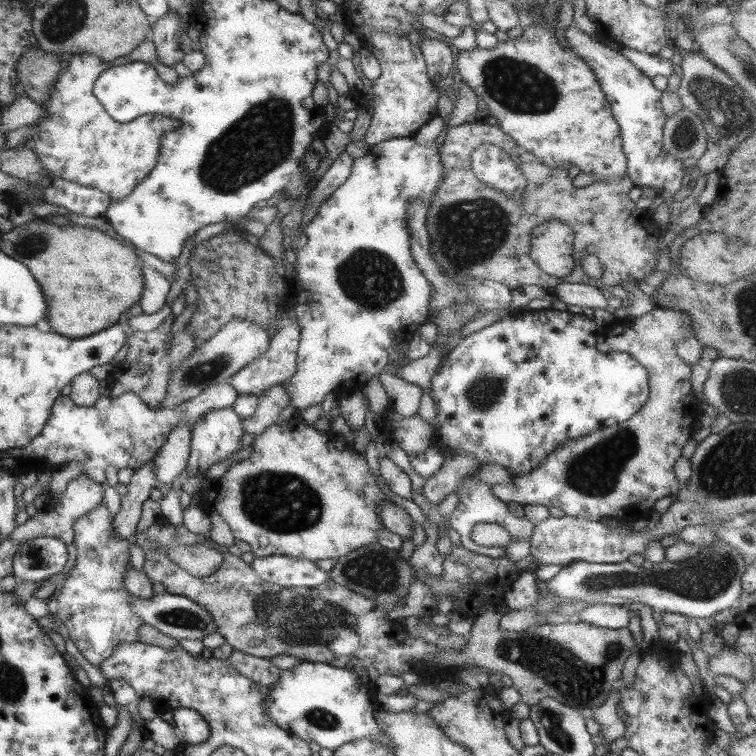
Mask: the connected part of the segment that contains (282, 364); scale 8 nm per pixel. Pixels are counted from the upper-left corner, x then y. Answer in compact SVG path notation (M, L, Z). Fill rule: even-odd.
M283 323L280 329L269 339L267 350L230 376L228 383L235 390L236 396L260 395L262 391L272 387L273 384L285 382L296 369L296 350L299 339L300 328L295 323Z

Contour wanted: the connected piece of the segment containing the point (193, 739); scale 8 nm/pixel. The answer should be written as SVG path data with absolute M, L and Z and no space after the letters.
M177 708L168 713L171 725L183 743L197 744L208 739L209 727L200 714L188 708Z

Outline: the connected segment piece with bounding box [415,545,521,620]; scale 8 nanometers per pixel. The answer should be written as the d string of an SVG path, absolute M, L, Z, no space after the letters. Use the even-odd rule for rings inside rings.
M451 546L450 553L443 558L442 573L438 577L426 574L424 571L415 571L416 579L427 585L437 600L440 596L449 596L452 602L451 613L456 613L463 618L474 620L479 616L479 611L491 607L497 609L503 616L509 608L502 604L502 596L509 590L510 584L521 573L505 555L499 558L490 558L474 554L463 547Z

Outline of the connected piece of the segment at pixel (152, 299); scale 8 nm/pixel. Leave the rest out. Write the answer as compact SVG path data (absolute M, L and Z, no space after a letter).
M147 265L142 266L143 290L138 300L143 314L153 314L165 305L165 296L169 292L170 284L163 275Z

